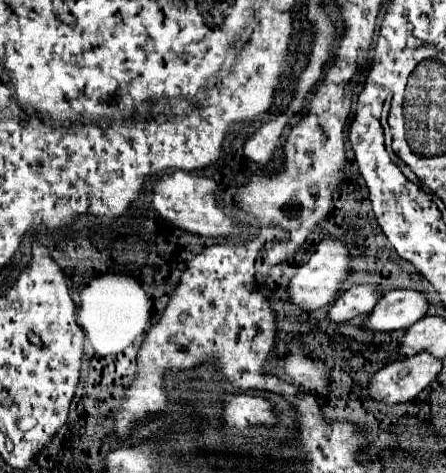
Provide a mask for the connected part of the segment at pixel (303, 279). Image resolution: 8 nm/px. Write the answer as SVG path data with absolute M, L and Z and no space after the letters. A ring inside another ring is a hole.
M332 239L322 241L316 247L316 251L310 255L310 259L302 267L298 267L296 275L288 281L286 293L288 293L290 303L298 307L300 311L316 311L320 307L328 307L336 299L336 293L340 285L344 283L344 279L350 277L348 261L350 261L350 255L348 255L346 245L342 245L340 241L332 241Z

